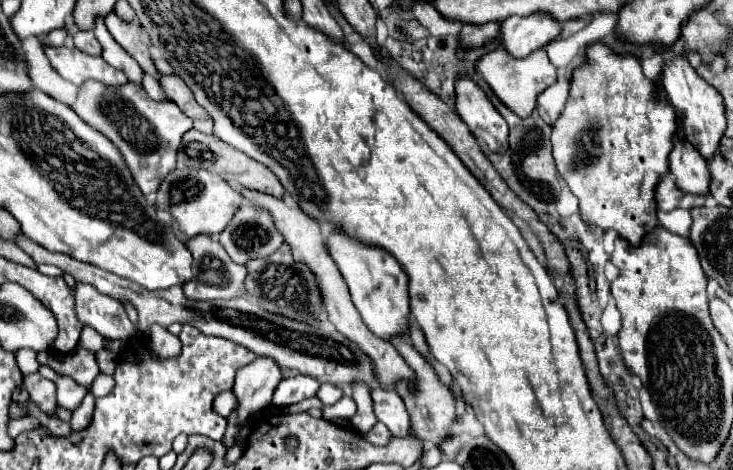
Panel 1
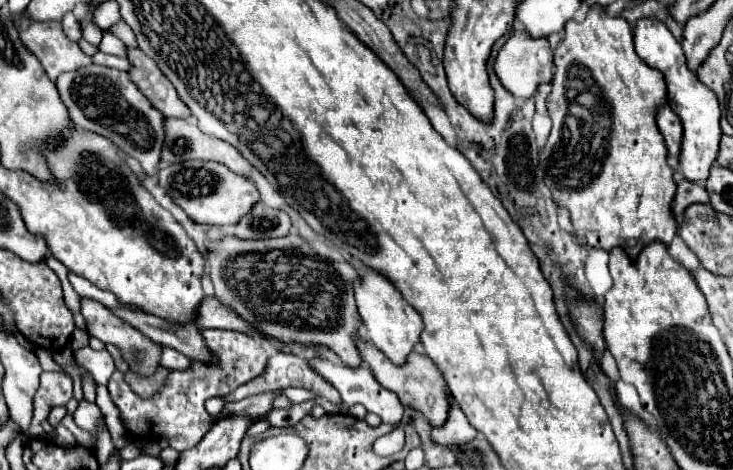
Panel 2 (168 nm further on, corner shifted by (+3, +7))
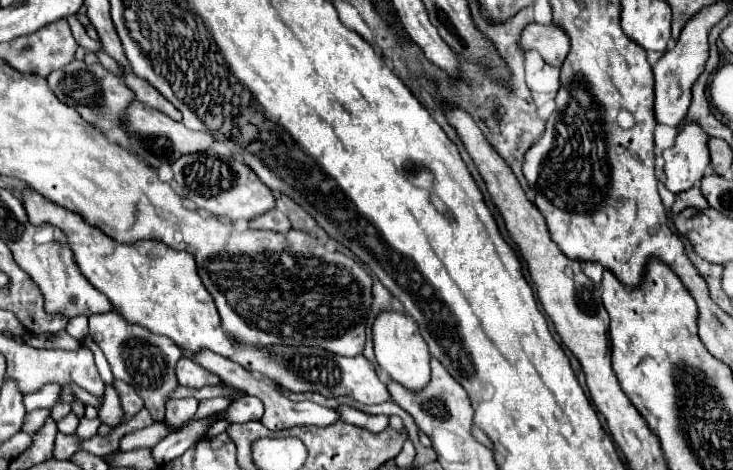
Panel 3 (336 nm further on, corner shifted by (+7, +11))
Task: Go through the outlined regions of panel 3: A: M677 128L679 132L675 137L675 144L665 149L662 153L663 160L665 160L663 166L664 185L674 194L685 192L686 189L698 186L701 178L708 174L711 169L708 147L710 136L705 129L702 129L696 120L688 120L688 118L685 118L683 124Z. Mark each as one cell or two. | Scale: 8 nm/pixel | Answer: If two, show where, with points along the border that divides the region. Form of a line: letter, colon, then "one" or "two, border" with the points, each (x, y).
A: one

